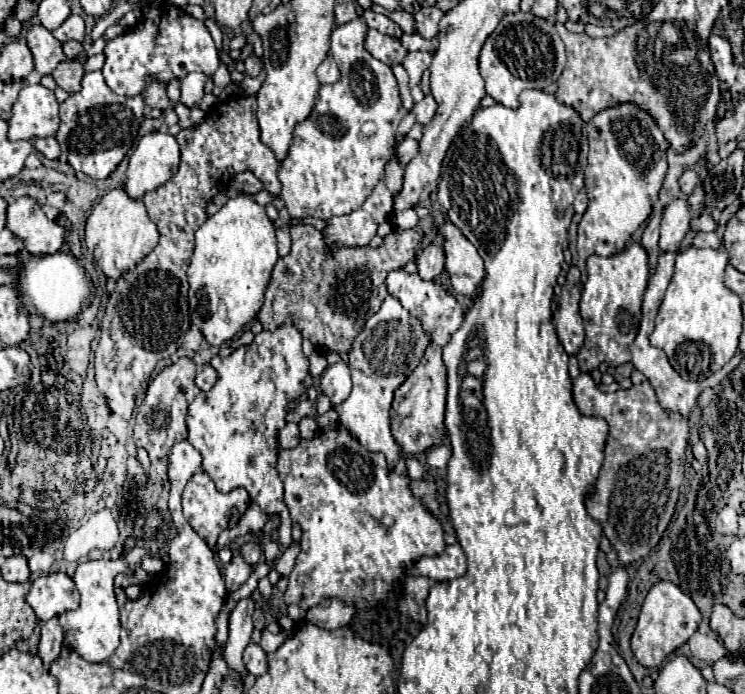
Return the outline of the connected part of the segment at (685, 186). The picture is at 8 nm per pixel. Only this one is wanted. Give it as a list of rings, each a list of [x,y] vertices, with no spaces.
[[[685,170],[685,172],[681,174],[681,178],[679,178],[679,186],[681,186],[681,190],[683,190],[685,194],[691,194],[697,184],[699,184],[699,176],[697,176],[695,170]]]

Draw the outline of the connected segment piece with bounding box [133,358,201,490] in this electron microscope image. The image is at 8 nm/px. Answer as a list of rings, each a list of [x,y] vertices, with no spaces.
[[[179,358],[175,364],[163,368],[163,372],[159,372],[149,382],[147,396],[145,396],[143,404],[139,406],[137,416],[135,416],[135,428],[133,428],[135,444],[149,452],[151,474],[163,484],[165,490],[171,488],[171,482],[169,482],[169,476],[167,476],[169,452],[171,452],[175,442],[181,442],[181,440],[187,438],[187,424],[185,424],[187,406],[201,392],[195,386],[195,374],[197,374],[197,366],[191,358]]]

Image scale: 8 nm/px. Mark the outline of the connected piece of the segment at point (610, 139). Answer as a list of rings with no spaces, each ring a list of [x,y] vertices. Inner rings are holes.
[[[635,104],[607,108],[599,112],[591,124],[589,166],[585,166],[585,190],[589,206],[579,222],[579,266],[583,266],[591,254],[615,256],[627,246],[633,232],[649,218],[667,174],[665,152],[669,144],[663,138],[663,132],[655,126],[653,118]],[[629,138],[635,138],[631,146],[627,144]]]

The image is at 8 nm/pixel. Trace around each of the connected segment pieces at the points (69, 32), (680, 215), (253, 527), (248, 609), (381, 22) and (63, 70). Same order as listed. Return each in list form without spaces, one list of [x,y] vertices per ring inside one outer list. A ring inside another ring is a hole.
[[[71,14],[67,18],[67,22],[63,22],[63,26],[59,26],[59,30],[53,32],[53,36],[59,42],[69,42],[69,40],[83,42],[83,38],[85,38],[85,22],[83,22],[83,18]]]
[[[685,200],[671,202],[661,220],[661,238],[659,238],[659,250],[661,252],[677,252],[681,248],[681,242],[685,234],[689,232],[691,212],[687,208]]]
[[[251,504],[247,508],[247,512],[243,514],[243,518],[241,518],[241,522],[239,522],[237,528],[239,528],[241,536],[245,536],[245,534],[249,534],[249,530],[251,532],[257,532],[269,518],[270,516],[263,513],[263,510],[257,504]]]
[[[249,596],[249,598],[241,598],[229,616],[229,640],[225,646],[225,658],[233,670],[241,672],[241,676],[247,676],[241,654],[245,646],[251,642],[253,610],[255,610],[255,600]]]
[[[371,10],[363,12],[365,22],[369,24],[369,28],[379,30],[381,34],[391,34],[391,36],[403,36],[403,30],[399,28],[399,24],[395,24],[391,18],[387,18],[385,14],[375,14]]]
[[[67,60],[67,62],[61,62],[55,72],[53,72],[53,80],[57,82],[59,88],[63,88],[65,92],[73,94],[73,92],[79,92],[81,90],[81,78],[83,78],[85,70],[83,70],[83,64],[77,62],[77,60]]]

